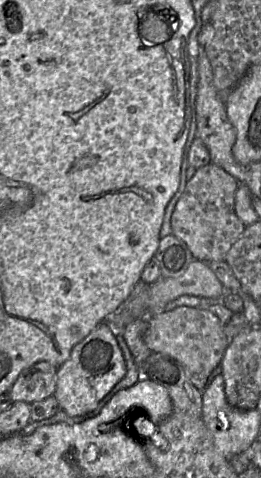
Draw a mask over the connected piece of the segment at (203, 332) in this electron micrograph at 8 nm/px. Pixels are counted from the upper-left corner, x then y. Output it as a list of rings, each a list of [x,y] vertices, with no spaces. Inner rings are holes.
[[[181,306],[147,318],[149,326],[144,336],[146,346],[152,352],[169,355],[178,361],[192,384],[203,391],[207,387],[207,378],[221,364],[229,345],[223,332],[225,324],[215,314],[200,307]]]

